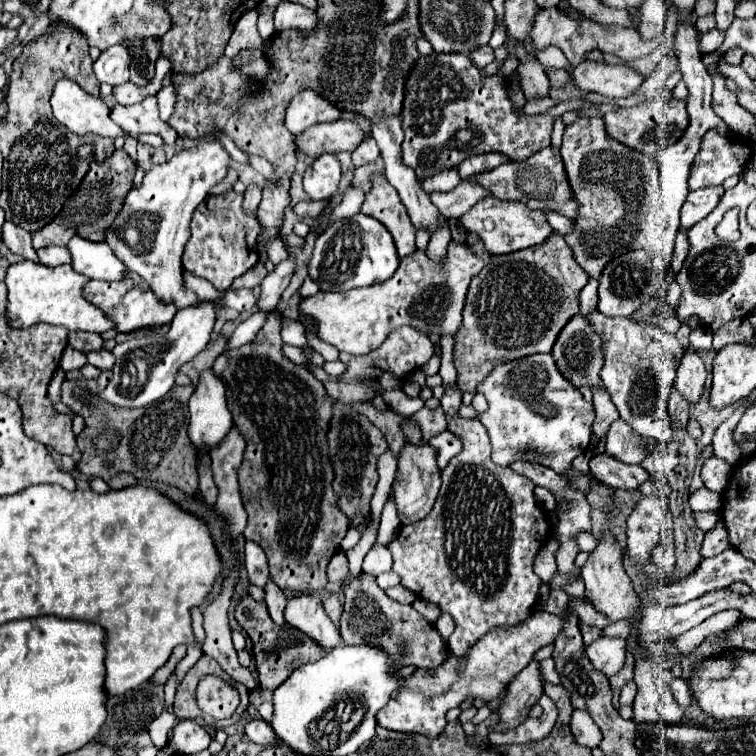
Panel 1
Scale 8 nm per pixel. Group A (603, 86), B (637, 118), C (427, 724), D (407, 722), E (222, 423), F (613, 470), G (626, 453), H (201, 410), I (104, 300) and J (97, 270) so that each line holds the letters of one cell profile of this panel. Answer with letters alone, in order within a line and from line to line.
A
B
C D
E H
F
G
I
J

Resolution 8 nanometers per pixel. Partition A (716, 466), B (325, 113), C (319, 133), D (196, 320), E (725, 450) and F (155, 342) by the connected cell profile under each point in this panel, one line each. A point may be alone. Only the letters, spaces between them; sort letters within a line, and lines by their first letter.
A
B
C
D F
E

